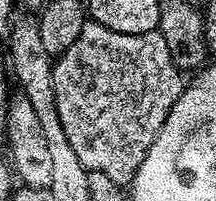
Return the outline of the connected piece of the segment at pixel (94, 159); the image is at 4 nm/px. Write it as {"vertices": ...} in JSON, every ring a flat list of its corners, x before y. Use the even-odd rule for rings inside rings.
{"vertices":[[91,20,85,21,82,32,78,32,78,40,55,59,52,67,58,118,85,170,102,172,121,184,131,183,178,100,182,89,180,77,182,71,171,59,166,40,159,32,127,34,102,28,102,24]]}

